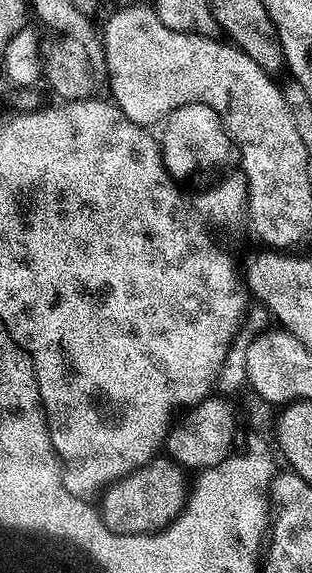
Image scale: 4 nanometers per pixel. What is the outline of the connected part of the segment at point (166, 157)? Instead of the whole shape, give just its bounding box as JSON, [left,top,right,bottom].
[159,103,233,182]

